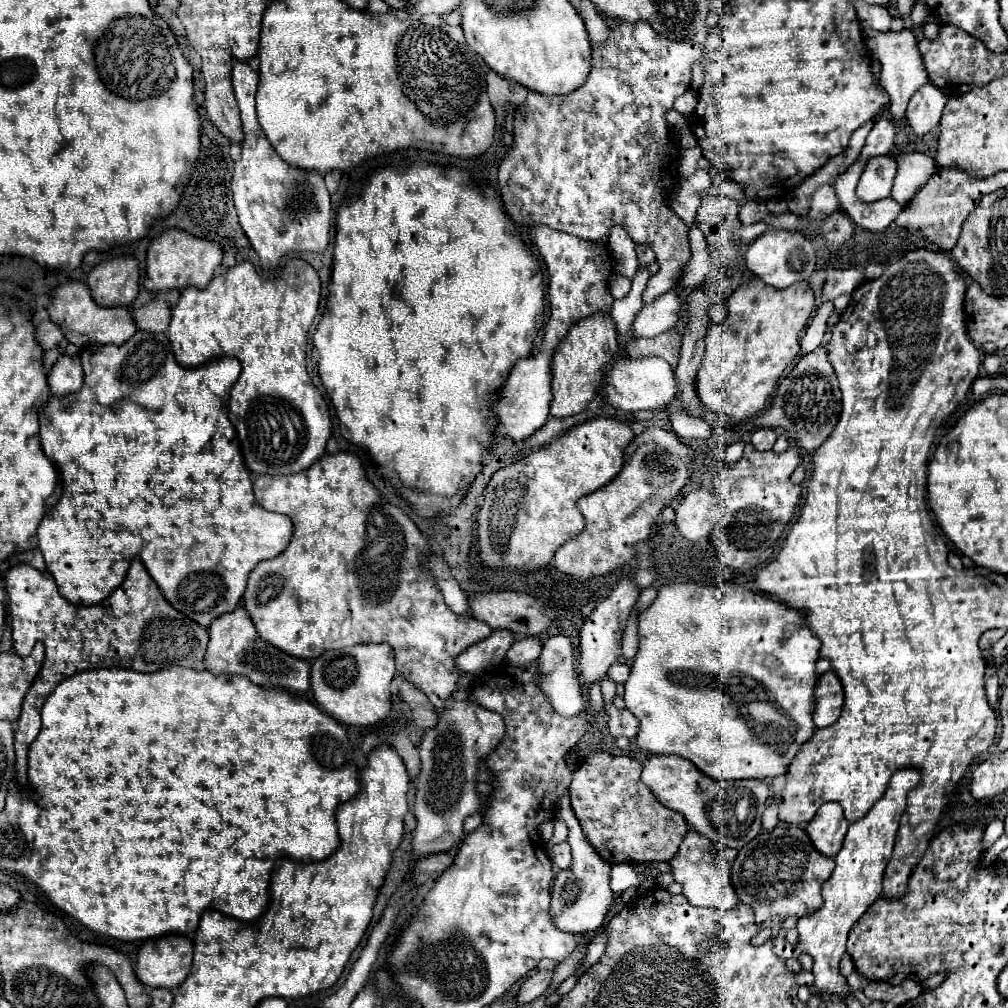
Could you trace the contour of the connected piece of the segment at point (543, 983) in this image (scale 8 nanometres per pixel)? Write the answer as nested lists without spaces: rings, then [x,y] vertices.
[[[538,971],[532,977],[528,977],[516,995],[516,1007],[528,1005],[536,997],[540,997],[550,987],[550,979],[552,979],[552,971]]]

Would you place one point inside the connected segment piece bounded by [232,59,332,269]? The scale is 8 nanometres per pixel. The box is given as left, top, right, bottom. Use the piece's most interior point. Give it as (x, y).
(281, 208)

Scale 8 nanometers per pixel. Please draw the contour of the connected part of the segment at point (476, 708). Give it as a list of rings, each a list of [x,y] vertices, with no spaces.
[[[448,699],[438,715],[438,723],[424,733],[418,747],[420,773],[414,781],[416,827],[410,839],[412,861],[450,851],[464,841],[464,819],[482,809],[482,799],[476,791],[478,769],[500,745],[504,731],[500,713],[488,711],[470,699]]]

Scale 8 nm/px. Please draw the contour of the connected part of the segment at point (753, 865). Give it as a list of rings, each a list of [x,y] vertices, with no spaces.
[[[780,823],[772,831],[762,831],[740,849],[732,867],[732,885],[738,899],[754,909],[756,923],[770,917],[802,917],[822,905],[822,883],[830,877],[832,869],[834,859],[822,855],[804,829]]]

